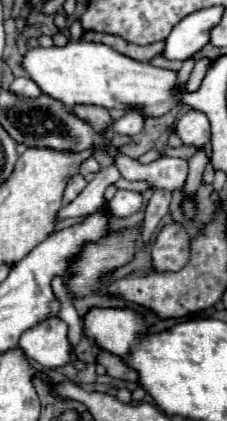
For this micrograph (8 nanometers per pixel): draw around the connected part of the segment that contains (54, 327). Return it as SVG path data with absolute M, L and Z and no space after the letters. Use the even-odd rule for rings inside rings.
M57 316L47 318L23 332L19 348L43 368L59 368L69 362L67 324Z

